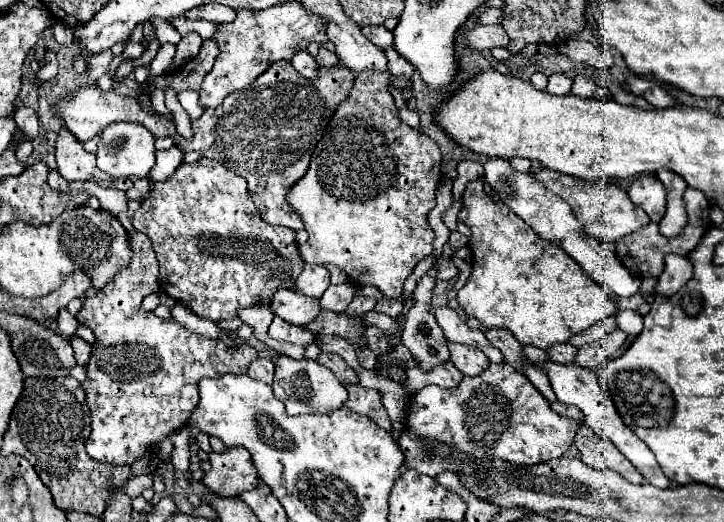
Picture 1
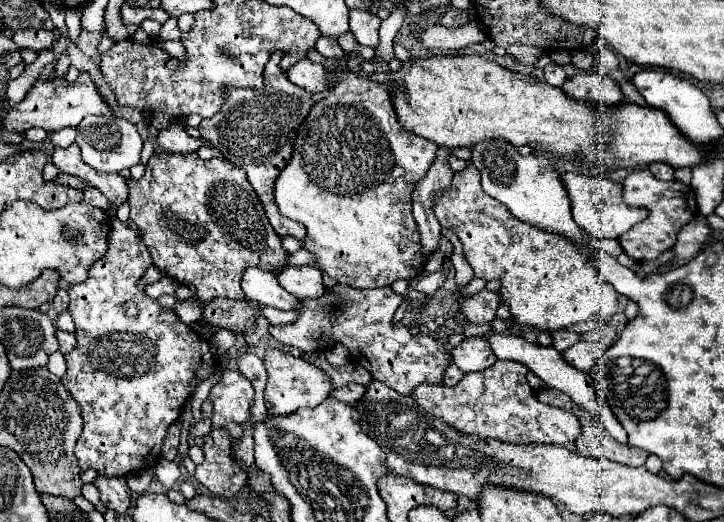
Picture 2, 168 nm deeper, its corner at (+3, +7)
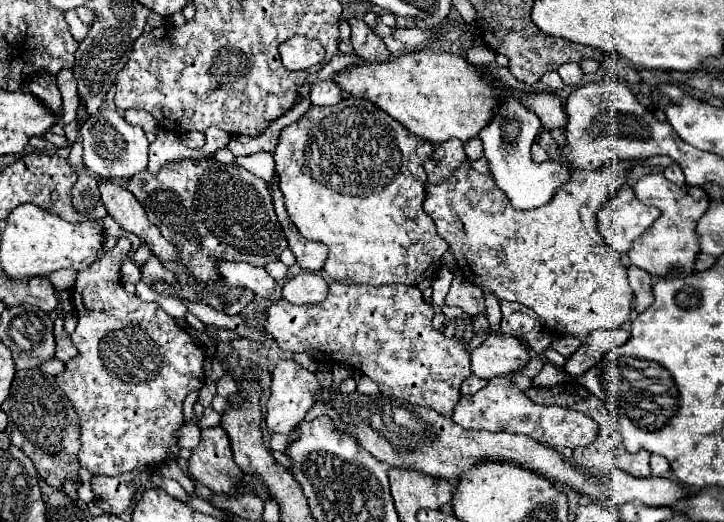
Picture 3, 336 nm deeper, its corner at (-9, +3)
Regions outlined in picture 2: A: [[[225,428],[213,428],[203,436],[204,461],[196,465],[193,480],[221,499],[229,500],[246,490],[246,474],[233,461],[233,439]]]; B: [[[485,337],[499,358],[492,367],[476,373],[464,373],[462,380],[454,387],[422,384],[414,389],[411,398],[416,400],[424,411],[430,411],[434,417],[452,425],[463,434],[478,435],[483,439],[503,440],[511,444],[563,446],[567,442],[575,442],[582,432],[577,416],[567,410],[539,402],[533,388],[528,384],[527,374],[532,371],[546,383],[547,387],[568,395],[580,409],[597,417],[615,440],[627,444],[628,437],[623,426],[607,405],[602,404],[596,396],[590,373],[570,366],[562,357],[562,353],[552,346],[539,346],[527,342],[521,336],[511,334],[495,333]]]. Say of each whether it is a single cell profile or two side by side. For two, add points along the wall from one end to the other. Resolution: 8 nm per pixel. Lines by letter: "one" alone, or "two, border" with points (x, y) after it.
A: one
B: two, border (498, 359), (515, 360), (522, 363), (529, 370)

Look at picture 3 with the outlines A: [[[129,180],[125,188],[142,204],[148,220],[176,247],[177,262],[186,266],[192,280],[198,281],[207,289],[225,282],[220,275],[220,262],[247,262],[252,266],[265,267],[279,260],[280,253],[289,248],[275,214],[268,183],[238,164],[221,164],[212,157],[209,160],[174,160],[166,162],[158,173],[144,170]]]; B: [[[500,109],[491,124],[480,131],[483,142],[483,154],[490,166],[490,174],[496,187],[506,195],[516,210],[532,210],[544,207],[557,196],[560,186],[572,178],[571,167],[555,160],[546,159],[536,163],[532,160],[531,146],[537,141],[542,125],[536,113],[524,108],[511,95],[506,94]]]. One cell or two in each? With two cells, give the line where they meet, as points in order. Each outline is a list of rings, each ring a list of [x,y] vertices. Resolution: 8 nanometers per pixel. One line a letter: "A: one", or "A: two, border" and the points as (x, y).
A: one
B: one

